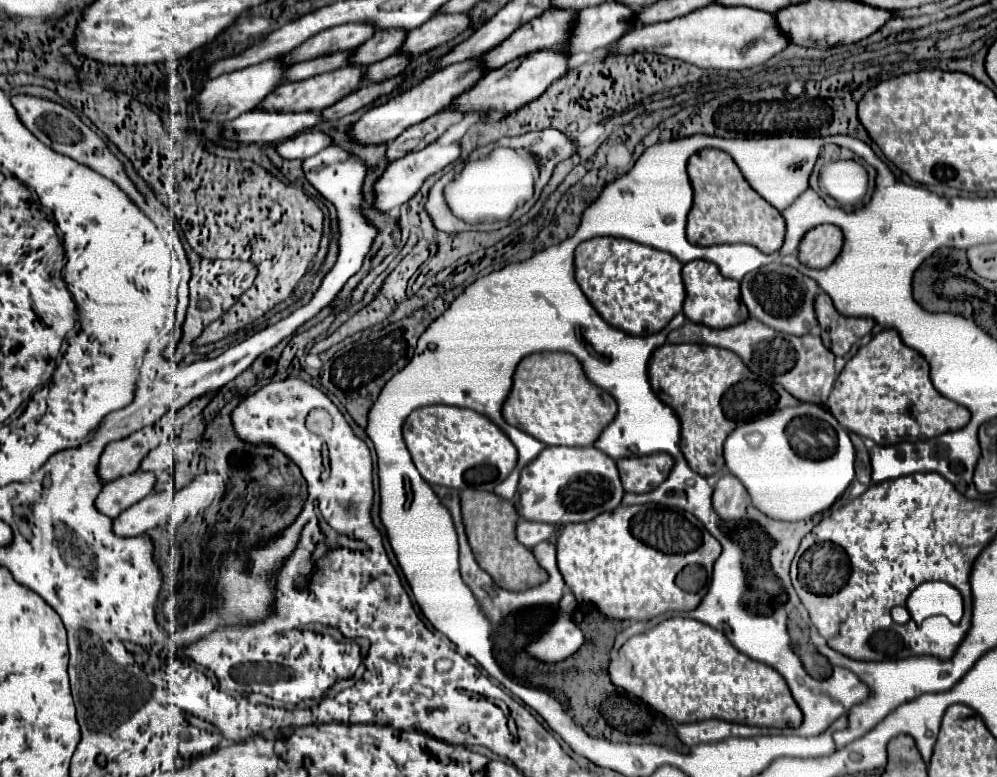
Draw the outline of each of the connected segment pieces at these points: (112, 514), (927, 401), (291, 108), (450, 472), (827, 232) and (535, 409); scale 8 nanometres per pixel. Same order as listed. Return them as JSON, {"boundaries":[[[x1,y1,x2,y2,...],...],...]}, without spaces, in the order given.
{"boundaries":[[[134,472,102,486,96,496,96,508,108,518,116,518,128,506,140,502,152,492,156,476,152,472]],[[892,328,876,334,846,362,828,406,840,424,880,446,934,438,970,422,970,412,964,406,948,400,932,386,924,356,908,348]],[[338,68,336,72,320,74,302,82,290,82,290,84,280,84,272,94,262,100,256,110,266,110,266,112,316,112,324,110,326,106,332,106,336,100,344,98,348,92,354,92,360,86,360,72,362,68]],[[424,406,420,410,414,410,406,418,402,432,404,432,404,442,408,446,408,452,414,460,414,466,430,486,438,484,438,486,448,486,458,490,476,488,476,490,492,492,502,480,508,478,508,474,514,470,518,460,518,452,514,444,496,424,492,424,486,416,474,410,466,410,458,406]],[[822,224,808,230,798,246,798,260,808,268,830,266,842,250,842,230,832,224]],[[538,352,522,358,514,372,512,390,502,406,502,416,510,426,534,436,546,446,592,446,600,432,614,420,616,412,616,400,586,378,576,356,564,352]]]}

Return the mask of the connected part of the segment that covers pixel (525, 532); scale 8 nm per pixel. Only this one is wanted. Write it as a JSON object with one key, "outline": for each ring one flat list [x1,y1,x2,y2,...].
{"outline":[[518,518,516,538,518,538,518,542,524,544,526,548,532,548,532,546,536,546,538,542,544,542,544,540,552,540,552,542,554,542,554,538,556,538,556,528,550,526,550,524,528,522,528,520]]}

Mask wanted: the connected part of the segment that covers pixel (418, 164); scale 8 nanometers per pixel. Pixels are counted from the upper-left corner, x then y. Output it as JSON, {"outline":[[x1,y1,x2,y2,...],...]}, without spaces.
{"outline":[[454,142,454,144,448,144,448,146,436,146,436,144,430,144,428,148,420,150,420,152,410,152,406,154,404,158,388,164,388,168,384,170,384,174,376,180,374,184,374,206,378,212,382,214,392,214,396,212,402,204,406,204,410,198,414,198,418,192,420,192,420,186,436,172,444,170,448,164,452,164,456,158,460,156,460,146]]}

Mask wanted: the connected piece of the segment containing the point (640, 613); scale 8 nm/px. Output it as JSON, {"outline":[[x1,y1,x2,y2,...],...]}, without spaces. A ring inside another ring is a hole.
{"outline":[[658,504,618,506,616,510,604,512,590,522,564,526,556,540,558,570,576,600,580,604,594,604,604,616,616,620,650,620,664,612,694,610,704,594,688,594,680,590,674,578,688,564,700,564,710,570,710,566,718,560,720,550,722,548,716,538,694,516,686,516,684,512,674,512]]}

